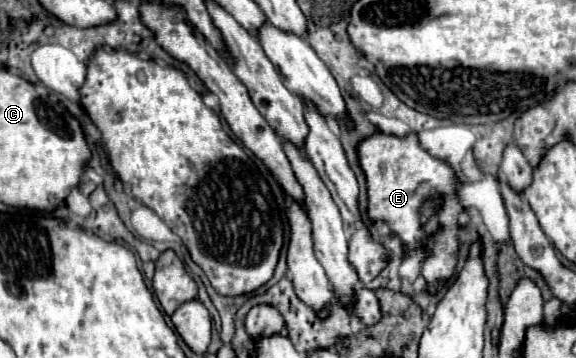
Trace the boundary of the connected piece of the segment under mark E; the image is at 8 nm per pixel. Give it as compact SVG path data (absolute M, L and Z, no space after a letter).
M377 132L369 138L365 138L359 148L359 162L361 168L367 176L367 186L369 186L369 218L371 220L385 220L393 234L397 234L403 242L403 250L417 248L421 240L425 238L423 226L419 222L419 206L435 196L443 196L443 206L439 208L439 220L441 220L441 230L433 236L433 254L425 260L421 276L427 280L427 290L437 292L443 288L445 280L449 280L455 272L457 266L457 252L459 252L459 240L457 240L457 230L459 222L457 216L463 214L463 208L457 204L457 184L455 184L455 170L447 166L445 162L433 158L427 154L419 142L417 136L411 134L407 138L397 138L389 136L383 132Z

